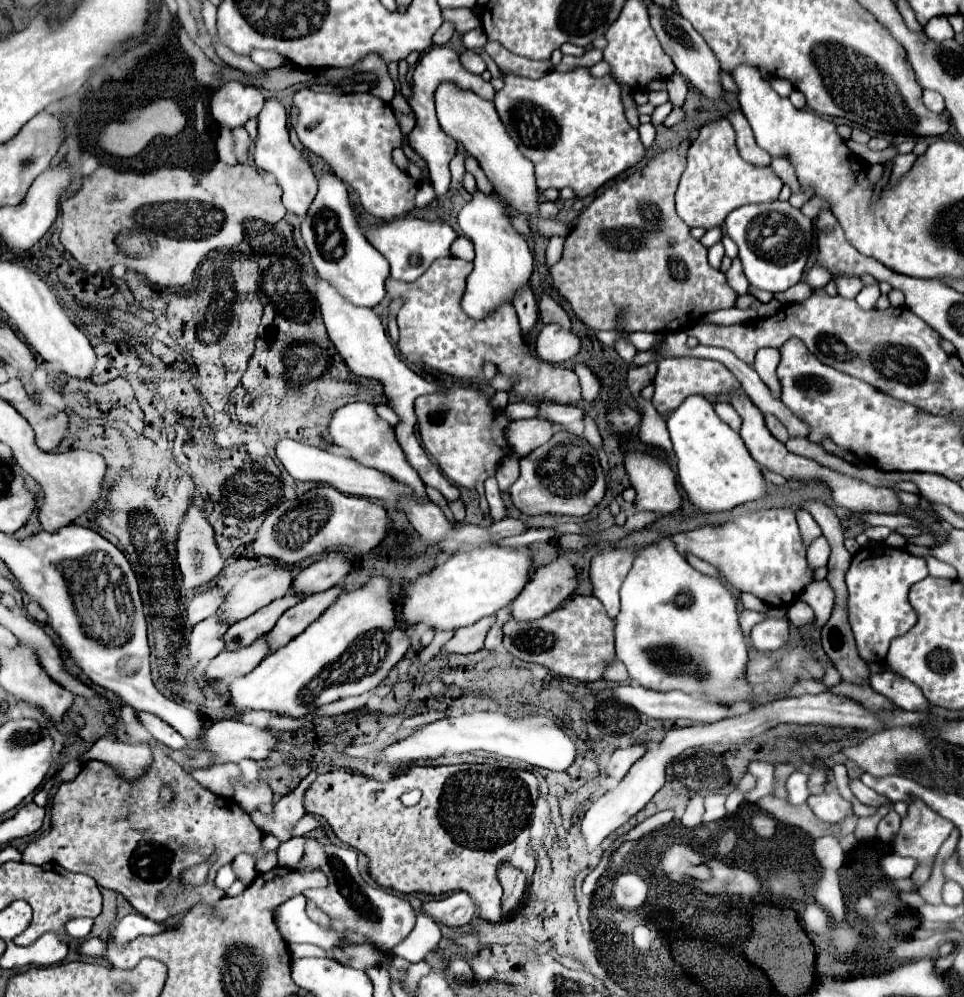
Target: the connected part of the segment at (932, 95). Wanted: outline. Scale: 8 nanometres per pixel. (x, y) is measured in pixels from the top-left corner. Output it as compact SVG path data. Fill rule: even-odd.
M924 91L924 105L934 113L942 113L944 111L944 99L936 91Z

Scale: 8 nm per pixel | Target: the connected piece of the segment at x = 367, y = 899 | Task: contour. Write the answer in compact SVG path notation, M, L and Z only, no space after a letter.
M308 837L306 839L306 855L304 861L312 865L314 869L320 869L328 877L328 887L308 893L306 897L314 901L328 917L334 921L340 921L344 929L360 933L368 937L374 945L380 945L380 949L394 949L398 943L402 943L408 933L414 927L414 911L408 901L380 889L372 887L362 879L356 867L356 851L354 849L344 849L332 843L318 843L316 839Z

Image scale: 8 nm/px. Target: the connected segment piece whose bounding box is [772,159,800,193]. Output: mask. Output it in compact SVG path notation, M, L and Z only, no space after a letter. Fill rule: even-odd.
M772 159L772 169L784 181L784 185L788 185L792 189L792 193L800 193L800 183L796 181L796 175L792 173L792 165L788 165L788 161Z

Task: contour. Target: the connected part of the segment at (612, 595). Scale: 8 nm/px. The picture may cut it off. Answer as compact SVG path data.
M606 549L598 553L592 559L590 565L590 581L594 587L594 595L602 601L606 607L606 613L610 617L616 617L620 613L620 585L624 577L628 575L636 551L612 551Z

